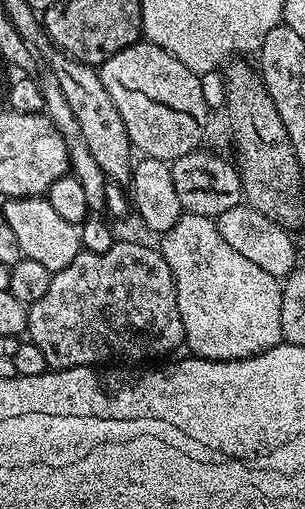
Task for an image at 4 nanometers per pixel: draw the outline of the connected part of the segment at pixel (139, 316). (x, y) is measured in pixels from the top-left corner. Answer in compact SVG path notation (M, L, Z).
M116 241L106 253L92 253L81 250L80 255L74 257L74 261L70 261L70 265L66 265L66 269L53 274L50 289L46 289L46 294L28 307L28 330L26 335L34 345L38 345L38 349L42 349L42 357L46 357L49 368L58 371L65 371L71 367L112 365L115 364L112 363L115 359L163 360L160 359L163 355L168 355L171 351L176 351L179 347L183 348L185 346L184 326L182 325L182 317L178 309L178 297L176 296L176 282L170 273L170 265L166 265L166 257L155 246L147 247L144 243L122 243L122 241Z

